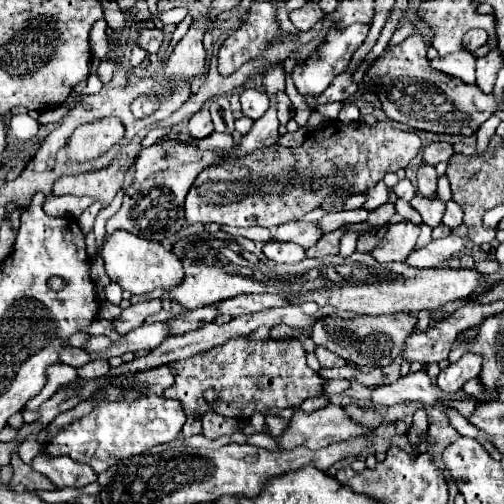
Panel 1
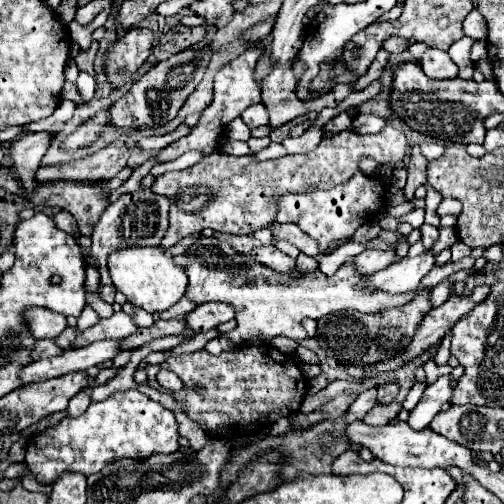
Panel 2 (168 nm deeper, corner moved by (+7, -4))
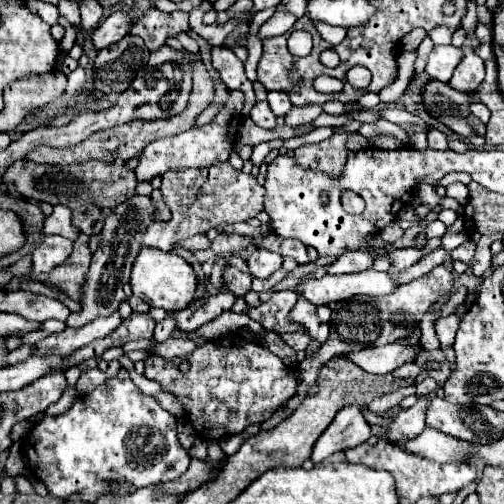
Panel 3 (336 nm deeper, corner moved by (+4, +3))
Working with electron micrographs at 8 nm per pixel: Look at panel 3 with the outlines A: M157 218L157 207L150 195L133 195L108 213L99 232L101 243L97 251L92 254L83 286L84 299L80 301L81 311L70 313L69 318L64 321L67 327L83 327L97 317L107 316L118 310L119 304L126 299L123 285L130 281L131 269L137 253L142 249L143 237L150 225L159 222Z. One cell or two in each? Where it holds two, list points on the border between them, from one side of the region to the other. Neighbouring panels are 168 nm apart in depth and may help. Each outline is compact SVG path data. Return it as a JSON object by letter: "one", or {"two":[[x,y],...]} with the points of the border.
{"A":"one"}

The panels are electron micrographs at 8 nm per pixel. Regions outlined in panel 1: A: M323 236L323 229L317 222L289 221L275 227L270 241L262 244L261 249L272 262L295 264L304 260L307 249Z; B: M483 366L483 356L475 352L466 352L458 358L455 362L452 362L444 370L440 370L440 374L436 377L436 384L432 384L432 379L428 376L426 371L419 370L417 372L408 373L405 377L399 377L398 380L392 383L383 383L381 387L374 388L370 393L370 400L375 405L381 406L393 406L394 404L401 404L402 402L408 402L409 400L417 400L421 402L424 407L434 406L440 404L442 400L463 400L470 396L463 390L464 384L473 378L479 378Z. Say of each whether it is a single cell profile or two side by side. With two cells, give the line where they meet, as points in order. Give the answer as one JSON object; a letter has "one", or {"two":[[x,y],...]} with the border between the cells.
{"A":{"two":[[270,241],[297,243],[305,251]]},"B":{"two":[[436,383],[445,391],[462,389]]}}

